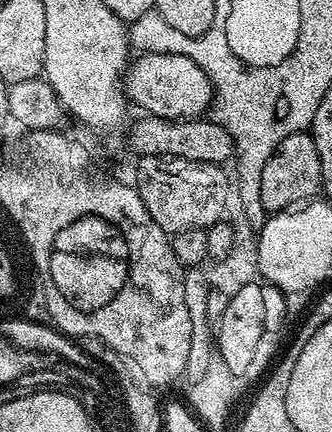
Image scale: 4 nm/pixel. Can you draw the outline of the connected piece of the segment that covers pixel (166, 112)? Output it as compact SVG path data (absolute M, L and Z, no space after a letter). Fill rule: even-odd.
M142 53L127 66L124 76L126 98L131 104L143 107L147 116L172 120L201 119L211 110L214 86L196 61L183 55Z

